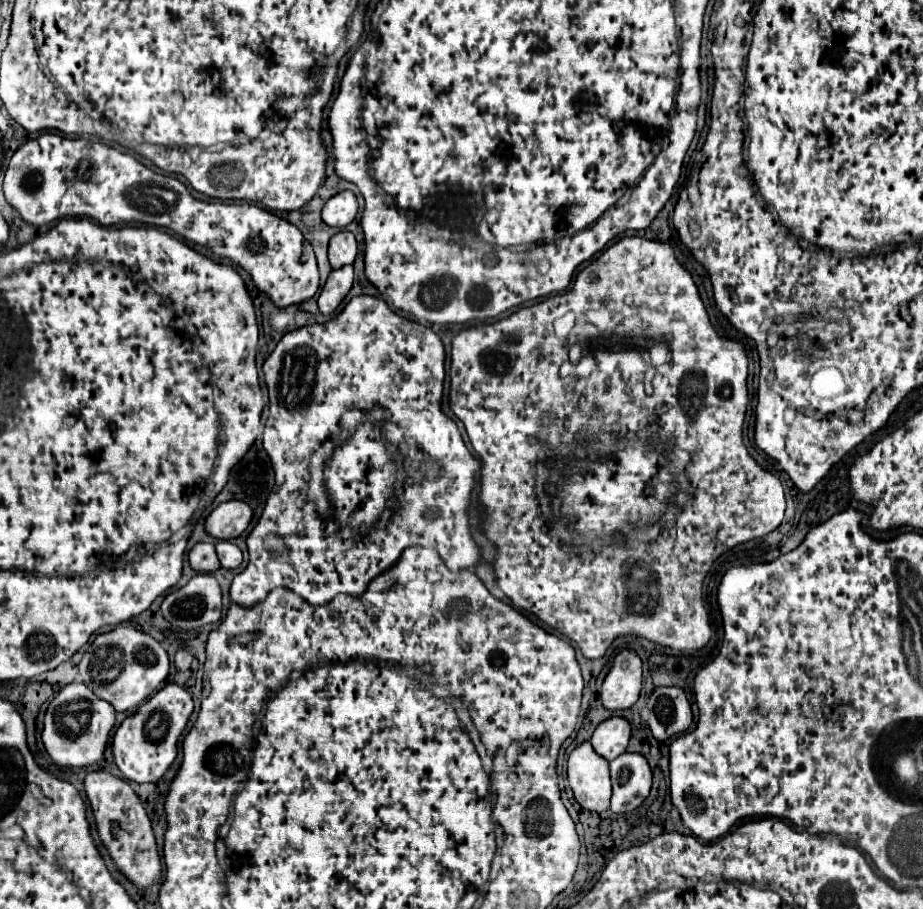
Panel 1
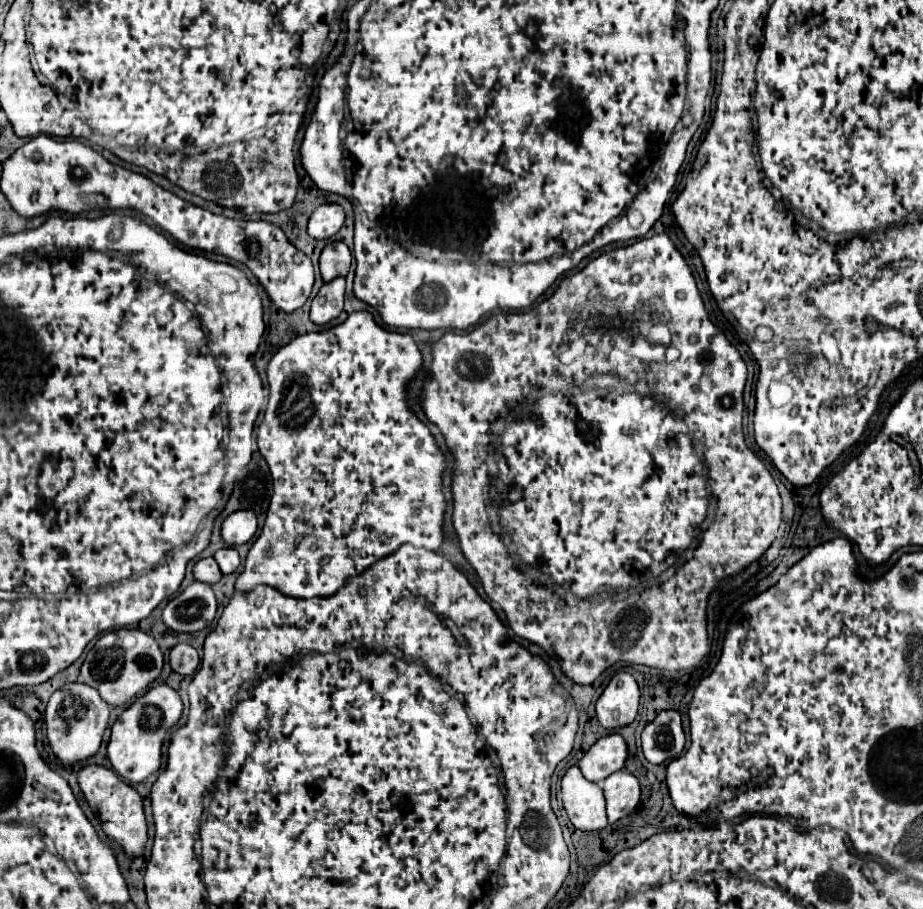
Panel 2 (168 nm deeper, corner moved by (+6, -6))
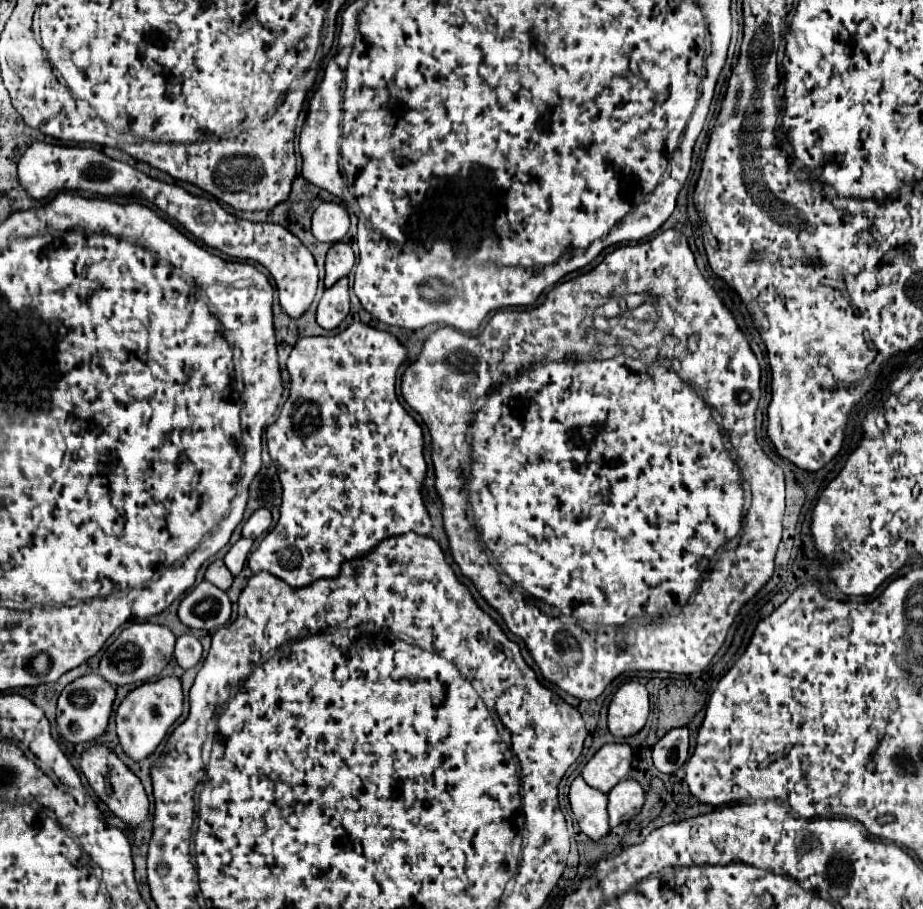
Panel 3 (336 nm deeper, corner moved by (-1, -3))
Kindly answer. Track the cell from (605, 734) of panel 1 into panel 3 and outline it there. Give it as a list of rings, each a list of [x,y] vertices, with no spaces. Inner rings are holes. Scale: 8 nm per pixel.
[[[609,743],[603,745],[593,759],[583,767],[581,777],[589,787],[609,793],[619,781],[629,779],[633,751],[627,743]]]

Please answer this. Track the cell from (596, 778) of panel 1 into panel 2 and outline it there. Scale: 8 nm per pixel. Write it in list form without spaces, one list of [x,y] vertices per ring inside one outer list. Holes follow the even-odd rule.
[[[576,764],[562,778],[562,802],[578,830],[602,830],[608,824],[604,790],[596,782],[586,780]]]

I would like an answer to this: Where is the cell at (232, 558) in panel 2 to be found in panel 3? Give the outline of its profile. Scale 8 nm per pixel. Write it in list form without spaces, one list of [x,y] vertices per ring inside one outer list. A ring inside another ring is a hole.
[[[241,537],[241,539],[227,551],[227,555],[225,555],[223,561],[225,561],[227,569],[229,569],[233,575],[239,575],[239,573],[241,573],[245,561],[247,561],[247,555],[249,555],[249,551],[251,551],[251,547],[253,547],[253,541]]]

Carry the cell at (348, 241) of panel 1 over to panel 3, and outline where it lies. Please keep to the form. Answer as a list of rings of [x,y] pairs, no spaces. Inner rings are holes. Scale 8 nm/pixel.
[[[335,243],[325,261],[325,287],[335,285],[341,277],[347,277],[355,263],[355,255],[347,243]]]

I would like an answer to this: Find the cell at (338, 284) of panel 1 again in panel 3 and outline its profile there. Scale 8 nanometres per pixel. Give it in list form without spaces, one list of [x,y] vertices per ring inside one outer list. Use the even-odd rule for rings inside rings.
[[[343,277],[333,287],[325,289],[319,307],[317,307],[317,323],[323,329],[335,329],[349,313],[349,291],[347,279]]]

